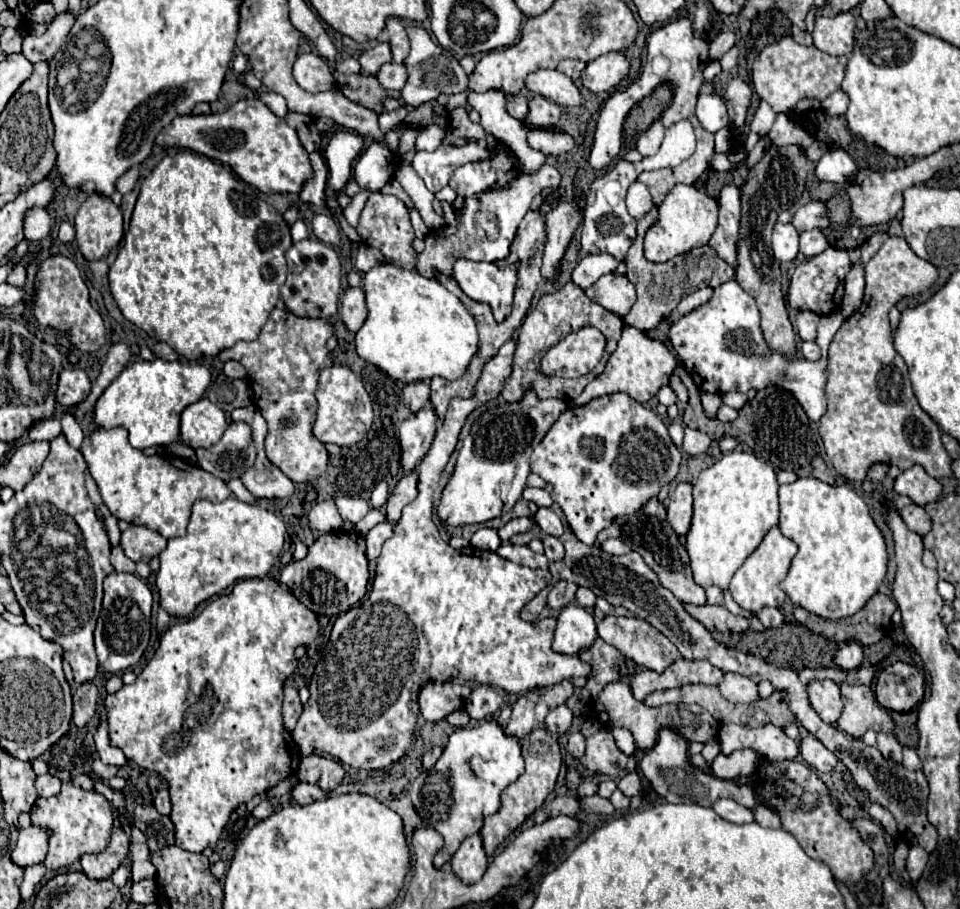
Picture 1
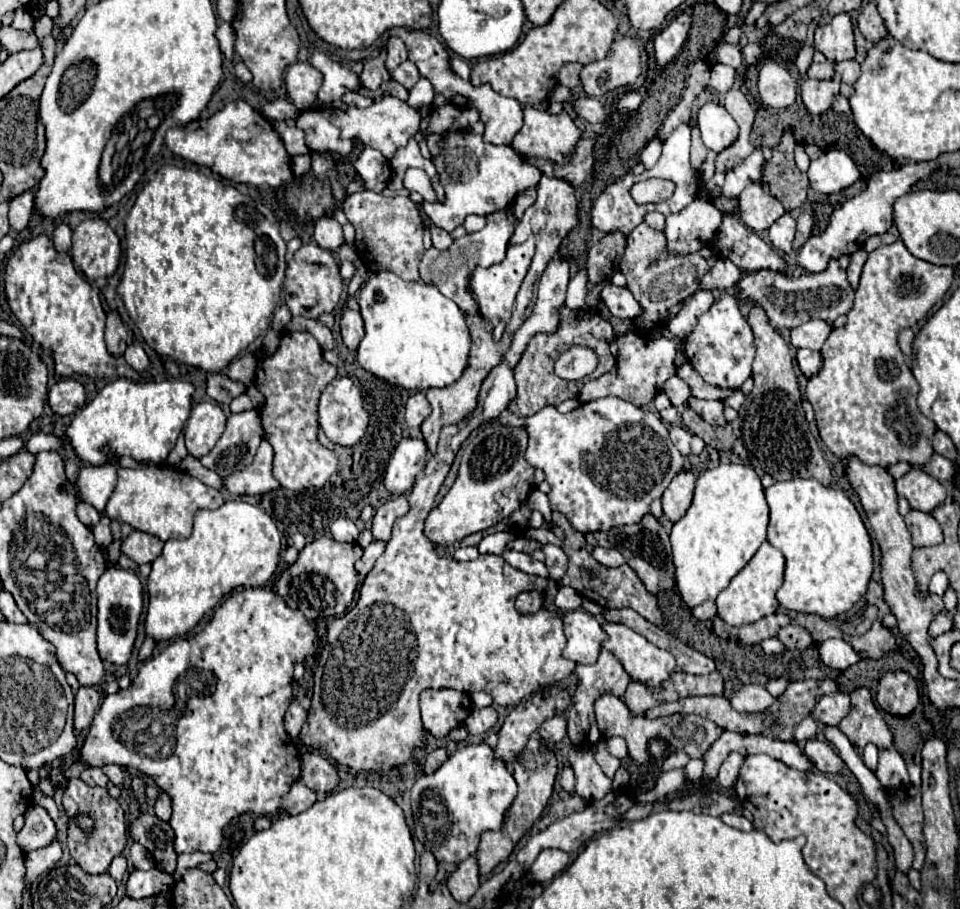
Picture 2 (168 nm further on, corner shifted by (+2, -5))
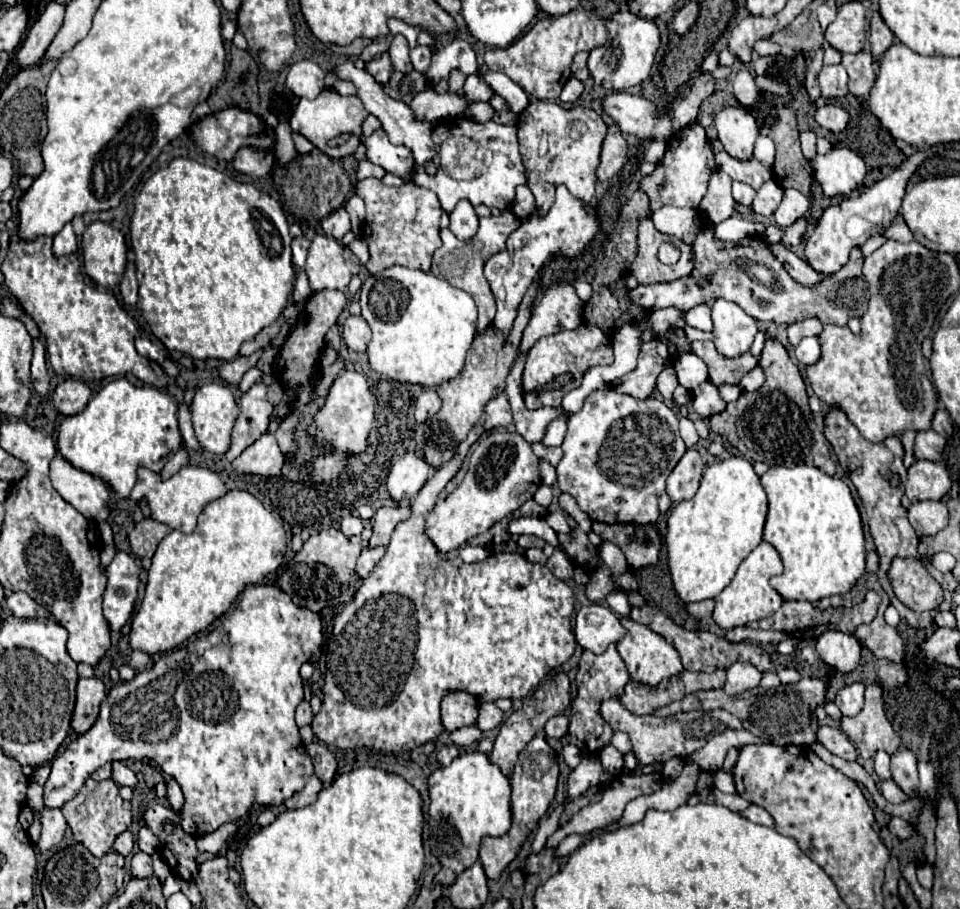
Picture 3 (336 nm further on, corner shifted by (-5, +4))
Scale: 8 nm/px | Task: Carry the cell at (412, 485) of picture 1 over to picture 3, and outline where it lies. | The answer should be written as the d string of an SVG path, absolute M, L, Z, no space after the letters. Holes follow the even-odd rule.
M383 506L375 512L373 516L373 536L369 540L369 546L377 546L377 544L383 544L387 546L389 544L389 538L391 538L391 532L395 530L395 526L401 522L401 520L407 520L411 514L411 508L409 506Z

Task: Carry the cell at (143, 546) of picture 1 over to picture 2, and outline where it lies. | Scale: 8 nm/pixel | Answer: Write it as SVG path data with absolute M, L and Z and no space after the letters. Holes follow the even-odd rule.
M132 531L122 541L122 553L126 553L138 565L152 563L162 553L162 547L164 547L164 541L142 531Z

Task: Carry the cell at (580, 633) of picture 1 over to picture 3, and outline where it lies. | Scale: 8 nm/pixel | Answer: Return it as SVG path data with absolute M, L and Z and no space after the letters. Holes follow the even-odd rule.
M589 604L579 608L575 616L575 640L583 650L603 654L609 644L619 642L623 636L625 628L607 606Z

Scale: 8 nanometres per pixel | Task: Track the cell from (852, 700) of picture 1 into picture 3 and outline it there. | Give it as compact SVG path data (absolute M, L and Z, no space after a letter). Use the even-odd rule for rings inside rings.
M869 684L865 688L863 710L853 718L841 718L841 730L855 742L863 758L873 758L879 748L887 754L893 754L901 744L901 738L895 734L891 722L885 716L879 684Z

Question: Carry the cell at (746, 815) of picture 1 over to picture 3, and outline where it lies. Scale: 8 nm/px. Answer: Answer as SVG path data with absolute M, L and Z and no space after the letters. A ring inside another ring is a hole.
M751 804L747 810L743 810L741 816L747 818L747 820L751 820L751 822L755 822L755 824L773 826L773 818L769 816L769 812L765 808L761 808L761 806L755 806L755 804Z

